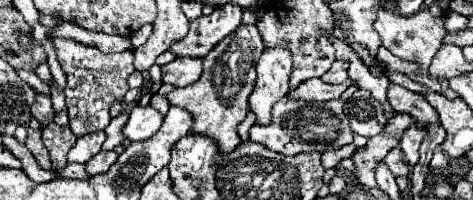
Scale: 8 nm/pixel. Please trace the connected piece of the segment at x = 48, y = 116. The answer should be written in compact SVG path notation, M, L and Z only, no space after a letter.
M36 93L34 105L30 109L32 109L32 117L36 117L42 123L42 127L46 127L46 123L54 121L54 109L52 109L52 103L50 103L48 95Z

